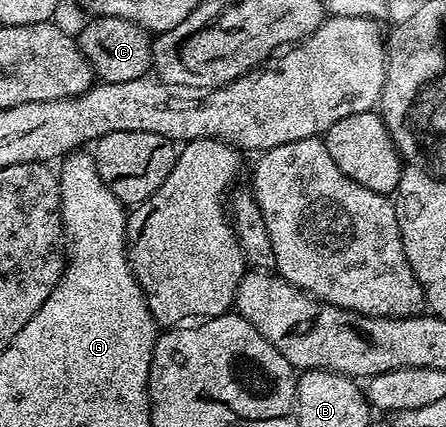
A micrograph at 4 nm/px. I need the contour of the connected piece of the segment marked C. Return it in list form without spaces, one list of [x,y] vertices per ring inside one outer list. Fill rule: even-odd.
[[[95,16],[87,21],[76,39],[84,58],[88,58],[90,69],[101,83],[132,82],[143,79],[151,71],[154,62],[151,33],[144,31],[139,24],[115,16]]]

